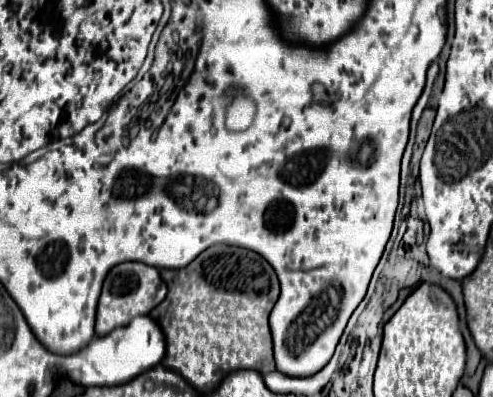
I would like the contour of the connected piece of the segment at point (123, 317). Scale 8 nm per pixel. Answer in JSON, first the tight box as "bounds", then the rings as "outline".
{"bounds":[94,263,166,337],"outline":[[[120,263],[112,267],[104,279],[102,295],[98,301],[96,325],[94,325],[96,335],[102,337],[116,327],[124,327],[126,323],[130,323],[130,319],[138,315],[148,315],[164,297],[166,297],[166,285],[160,279],[156,267],[144,263]]]}

